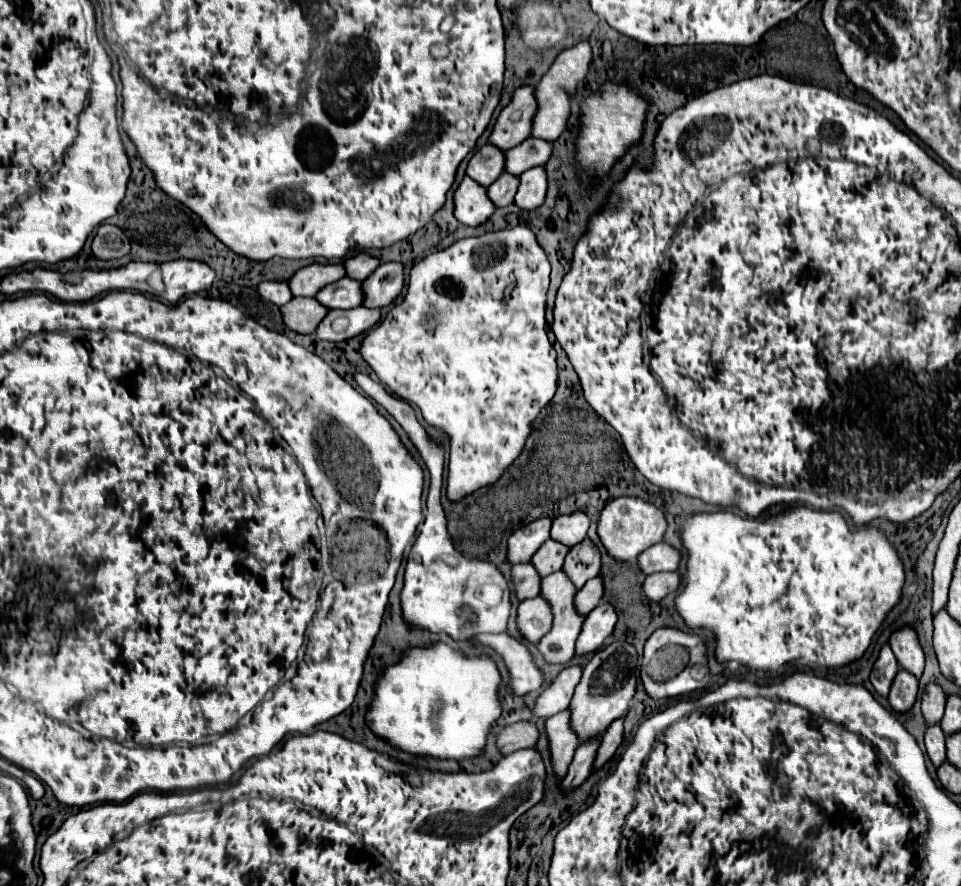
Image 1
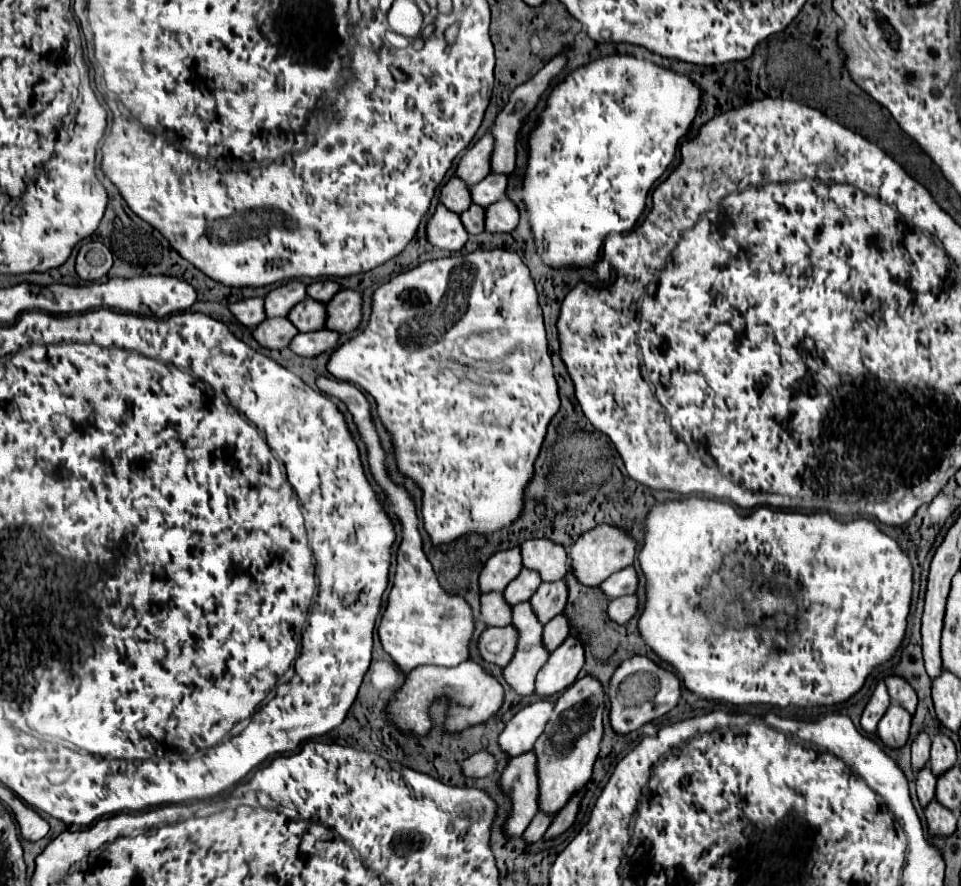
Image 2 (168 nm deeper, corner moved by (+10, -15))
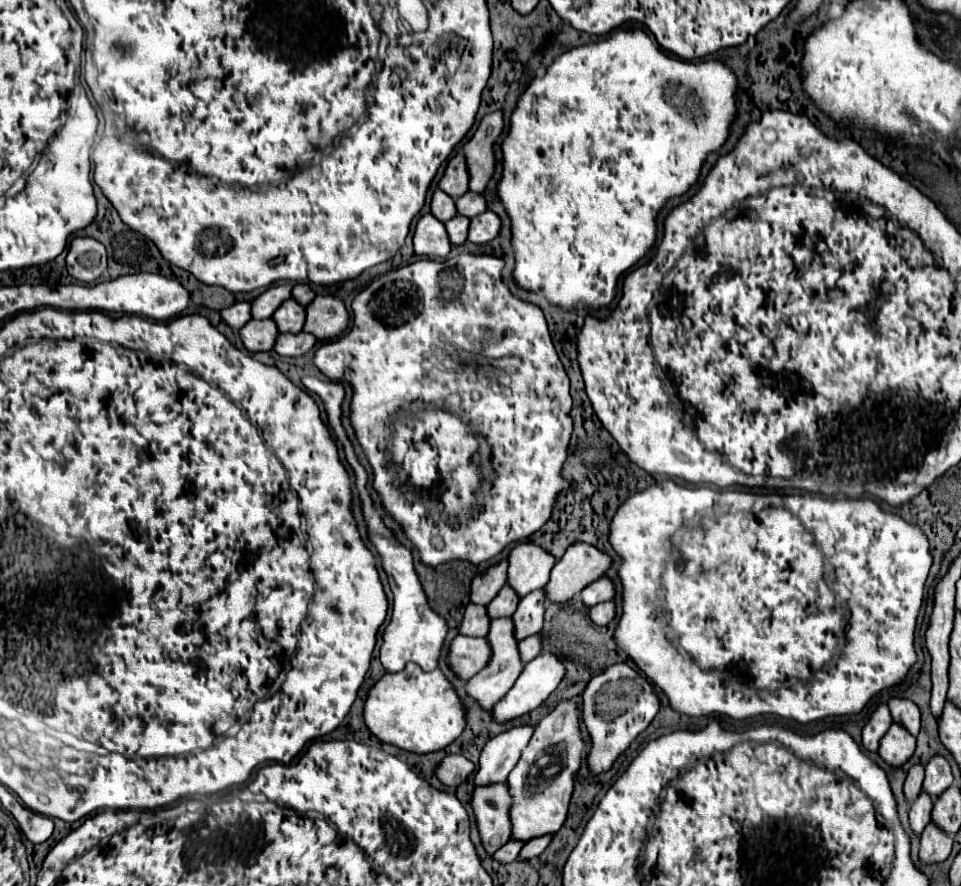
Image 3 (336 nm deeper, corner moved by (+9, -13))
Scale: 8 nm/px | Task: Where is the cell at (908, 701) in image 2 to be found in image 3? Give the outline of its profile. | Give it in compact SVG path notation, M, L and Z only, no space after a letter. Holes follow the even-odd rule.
M890 699L888 707L890 707L892 721L906 727L906 731L916 737L918 731L920 731L920 711L918 711L918 707L908 699Z

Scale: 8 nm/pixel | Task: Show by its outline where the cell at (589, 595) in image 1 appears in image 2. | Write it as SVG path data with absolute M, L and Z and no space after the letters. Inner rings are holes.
M565 613L553 617L545 629L543 629L543 643L545 647L549 647L549 651L555 651L571 633L571 623L569 617Z

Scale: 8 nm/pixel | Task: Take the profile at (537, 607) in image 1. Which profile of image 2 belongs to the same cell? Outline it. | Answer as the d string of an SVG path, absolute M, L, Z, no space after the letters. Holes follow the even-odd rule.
M513 625L489 627L479 637L479 653L485 661L505 667L513 659L513 649L517 647L517 629Z

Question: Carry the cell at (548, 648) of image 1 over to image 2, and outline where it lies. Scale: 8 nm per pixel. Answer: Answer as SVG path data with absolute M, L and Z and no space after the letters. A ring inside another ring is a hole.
M531 601L513 607L513 625L519 631L519 645L503 675L519 695L529 695L535 691L537 671L547 663L551 653L541 643L543 623L537 619Z

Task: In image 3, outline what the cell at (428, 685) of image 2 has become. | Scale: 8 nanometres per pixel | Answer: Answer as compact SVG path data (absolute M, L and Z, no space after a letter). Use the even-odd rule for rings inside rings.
M408 663L400 673L382 675L368 691L364 703L364 723L380 741L410 753L440 751L448 747L466 725L464 709L446 677L438 669L424 673L414 663Z

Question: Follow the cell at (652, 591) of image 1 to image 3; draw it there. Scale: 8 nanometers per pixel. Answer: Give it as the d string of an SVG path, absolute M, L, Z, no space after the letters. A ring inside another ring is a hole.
M606 601L606 603L598 603L594 607L588 609L588 617L592 619L594 625L598 627L604 627L608 625L612 619L614 619L616 611L614 611L614 601Z

